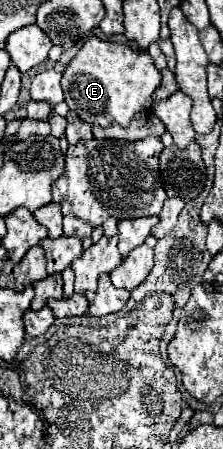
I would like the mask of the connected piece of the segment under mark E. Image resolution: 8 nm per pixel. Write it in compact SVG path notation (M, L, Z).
M92 35L80 47L76 57L66 65L66 69L62 73L62 89L64 89L66 105L80 119L84 119L84 121L88 121L92 125L100 125L100 127L108 127L112 123L128 125L136 113L152 107L152 93L160 85L160 79L162 79L160 71L154 67L154 59L150 57L148 51L140 53L138 49L132 49L128 45L108 43L108 41L102 41L102 39Z

